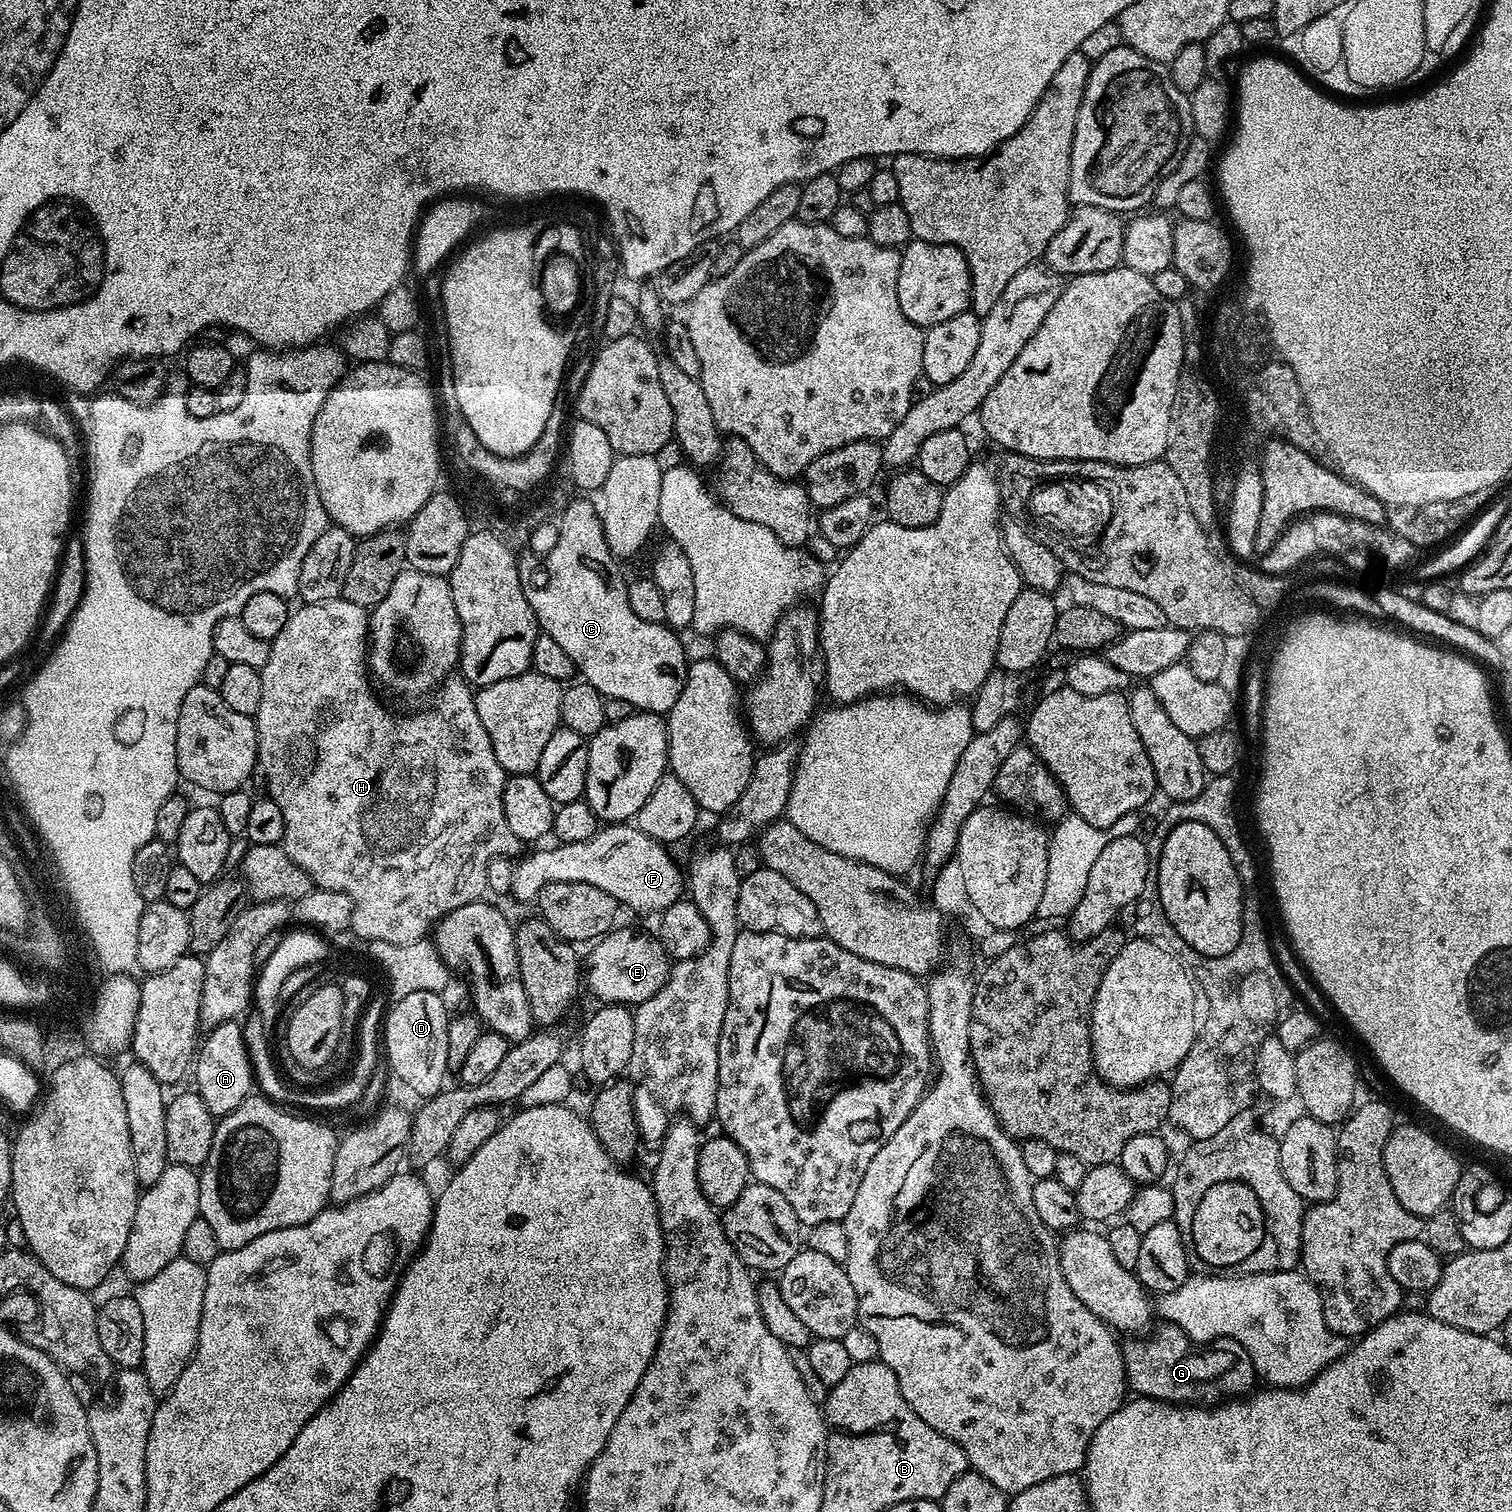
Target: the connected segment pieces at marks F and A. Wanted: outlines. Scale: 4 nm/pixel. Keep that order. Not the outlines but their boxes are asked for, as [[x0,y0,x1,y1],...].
[[511,822,686,914],[194,1020,254,1118]]

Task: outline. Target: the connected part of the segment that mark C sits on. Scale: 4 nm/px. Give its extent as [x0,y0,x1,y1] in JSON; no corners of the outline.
[523,498,690,714]

